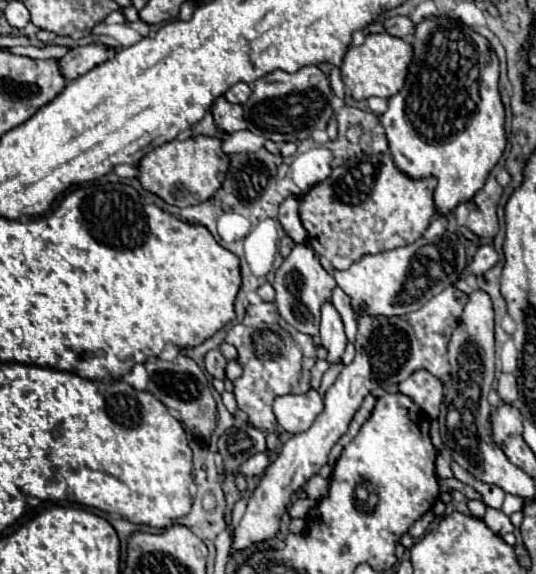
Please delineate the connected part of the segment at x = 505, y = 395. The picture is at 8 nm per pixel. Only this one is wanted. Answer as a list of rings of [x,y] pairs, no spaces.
[[[509,372],[509,374],[501,374],[499,376],[499,386],[497,386],[497,392],[501,396],[501,400],[505,402],[513,402],[517,398],[517,382],[515,382],[515,376]]]

